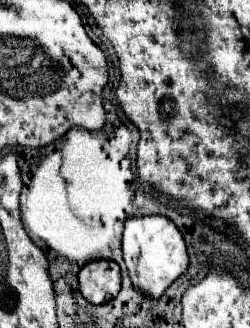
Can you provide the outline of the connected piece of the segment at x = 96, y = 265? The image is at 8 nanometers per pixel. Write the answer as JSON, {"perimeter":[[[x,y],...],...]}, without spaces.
{"perimeter":[[[93,260],[79,270],[79,290],[93,304],[105,304],[119,294],[121,274],[111,260]]]}

